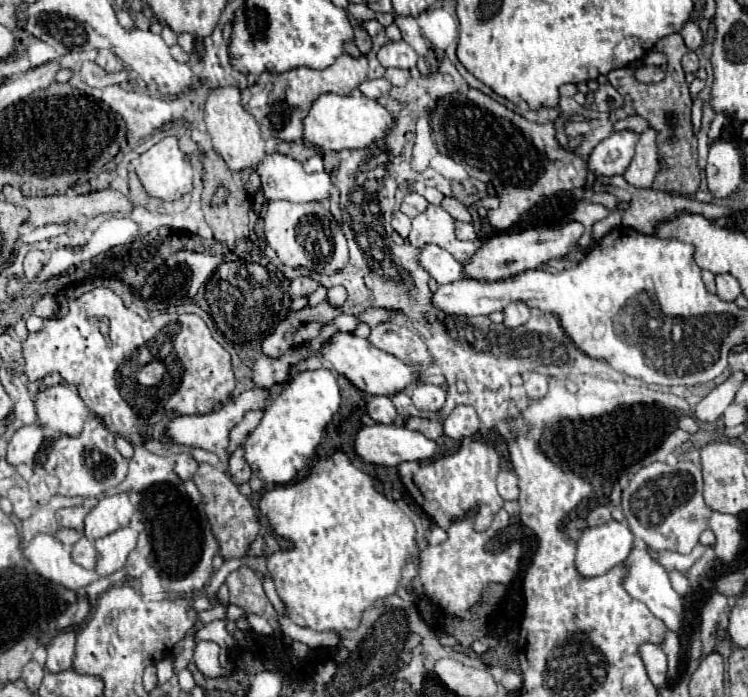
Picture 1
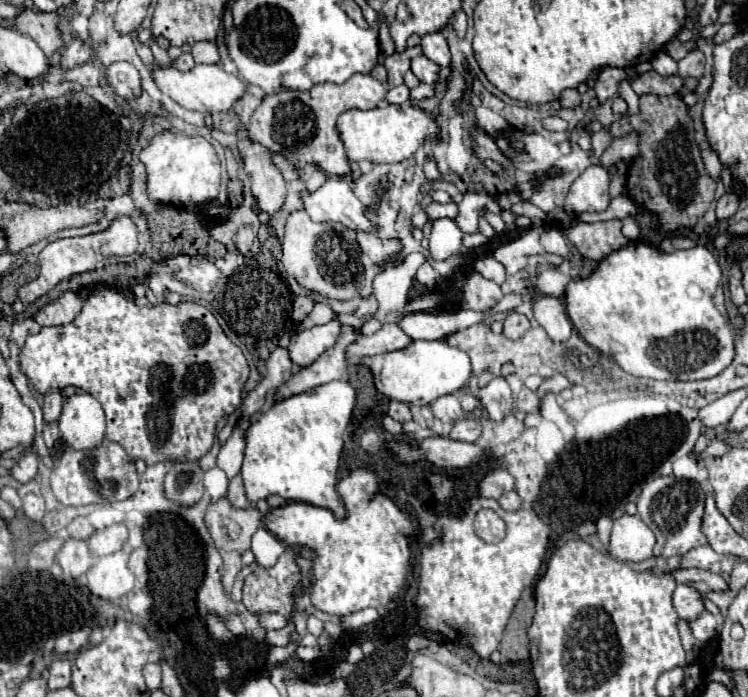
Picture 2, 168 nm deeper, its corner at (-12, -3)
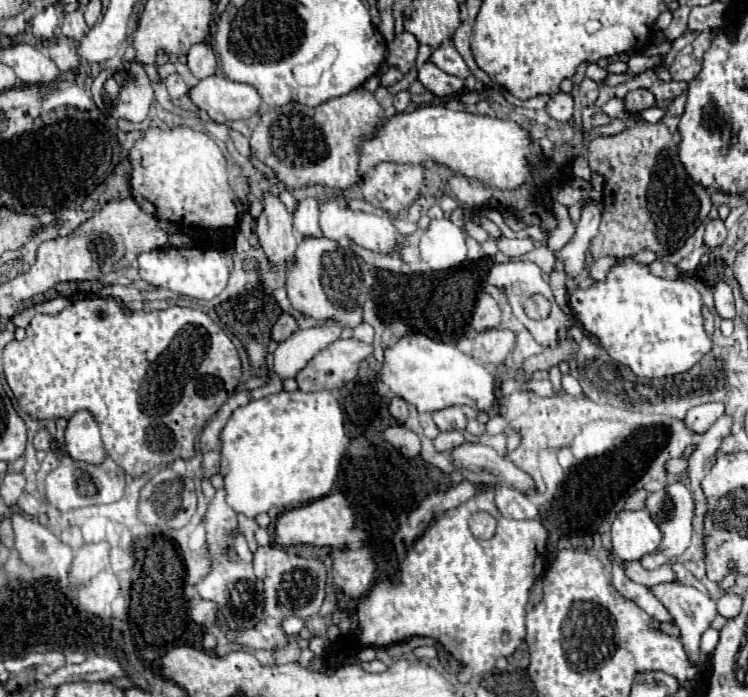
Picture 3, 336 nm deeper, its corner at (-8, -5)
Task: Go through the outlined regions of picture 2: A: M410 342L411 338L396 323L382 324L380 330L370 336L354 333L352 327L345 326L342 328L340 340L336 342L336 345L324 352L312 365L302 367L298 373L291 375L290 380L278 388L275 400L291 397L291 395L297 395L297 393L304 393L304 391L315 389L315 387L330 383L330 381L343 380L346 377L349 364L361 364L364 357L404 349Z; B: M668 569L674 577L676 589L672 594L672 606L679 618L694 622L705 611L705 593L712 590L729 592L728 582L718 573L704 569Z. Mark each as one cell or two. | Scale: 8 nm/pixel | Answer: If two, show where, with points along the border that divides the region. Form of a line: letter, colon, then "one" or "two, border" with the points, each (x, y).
A: two, border (359, 334), (345, 349), (345, 361), (348, 364)
B: two, border (677, 584), (689, 584), (704, 594)

